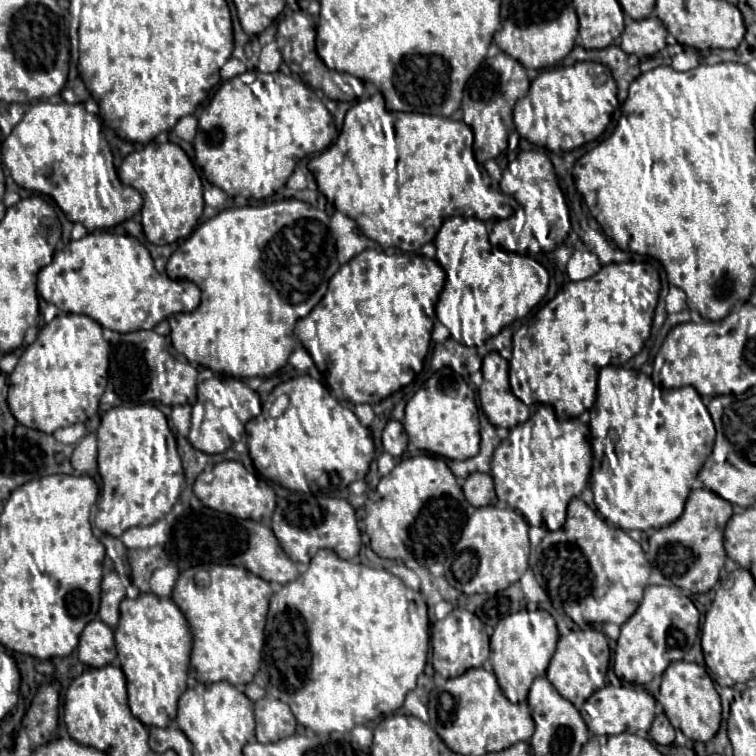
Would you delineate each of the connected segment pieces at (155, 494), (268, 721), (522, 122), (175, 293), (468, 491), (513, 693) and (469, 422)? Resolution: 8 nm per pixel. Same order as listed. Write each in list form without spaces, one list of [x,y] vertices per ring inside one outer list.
[[[151,404],[137,406],[115,406],[105,412],[101,426],[97,430],[98,458],[97,471],[101,474],[100,507],[95,514],[95,526],[111,536],[121,536],[133,526],[149,526],[161,520],[173,504],[179,500],[181,484],[184,481],[184,470],[177,443],[165,414]]]
[[[261,698],[255,702],[255,722],[259,742],[277,742],[295,734],[297,722],[289,706],[281,700]]]
[[[577,62],[573,66],[543,70],[531,82],[529,94],[517,100],[513,120],[520,137],[551,152],[569,152],[585,142],[597,140],[618,106],[617,86],[611,70],[599,62]]]
[[[91,232],[81,240],[71,240],[63,250],[57,250],[51,264],[43,266],[37,278],[37,292],[45,302],[55,304],[63,312],[85,314],[99,322],[103,328],[125,334],[127,330],[153,328],[159,320],[177,314],[191,312],[201,302],[201,290],[189,280],[171,280],[167,274],[159,274],[153,266],[149,250],[133,236],[111,234],[111,232]]]
[[[485,472],[469,474],[463,482],[463,494],[465,494],[467,502],[475,508],[493,504],[497,500],[495,488],[493,488],[493,478],[491,478],[491,474],[485,474]]]
[[[519,610],[499,620],[490,637],[490,658],[493,672],[499,680],[503,694],[511,702],[523,702],[529,686],[537,676],[543,676],[557,646],[557,626],[545,610]]]
[[[441,368],[409,398],[403,426],[419,450],[451,460],[467,460],[479,452],[479,410],[475,392],[451,368]]]

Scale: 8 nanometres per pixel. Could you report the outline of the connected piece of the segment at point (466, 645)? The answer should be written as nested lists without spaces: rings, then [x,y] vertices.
[[[455,608],[447,618],[437,620],[431,628],[431,648],[433,648],[433,668],[443,678],[453,678],[463,674],[469,668],[479,668],[489,658],[489,636],[485,632],[483,622],[463,610]]]

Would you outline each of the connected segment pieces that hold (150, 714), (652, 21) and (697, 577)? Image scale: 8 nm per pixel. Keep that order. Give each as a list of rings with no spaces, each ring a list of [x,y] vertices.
[[[139,594],[135,600],[125,598],[121,602],[121,618],[115,628],[115,646],[117,658],[121,662],[121,670],[127,680],[129,708],[135,718],[139,718],[145,726],[169,726],[177,714],[177,700],[187,690],[187,666],[191,654],[191,632],[181,610],[171,602],[171,598],[163,598],[157,594]]]
[[[651,14],[643,20],[633,20],[625,26],[621,34],[621,48],[628,54],[637,54],[639,58],[651,56],[665,48],[667,28],[663,22]]]
[[[693,490],[685,502],[683,514],[669,526],[659,528],[649,538],[649,550],[655,550],[655,566],[675,586],[685,588],[693,594],[709,592],[719,582],[719,572],[725,564],[723,550],[723,528],[731,518],[731,504],[711,490]]]

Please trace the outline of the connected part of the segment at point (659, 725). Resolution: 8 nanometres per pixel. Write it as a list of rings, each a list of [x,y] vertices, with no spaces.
[[[659,714],[659,716],[653,720],[653,724],[651,724],[649,736],[651,736],[651,740],[655,740],[657,744],[669,746],[669,744],[675,742],[675,728],[671,726],[671,722],[667,720],[665,714]]]

